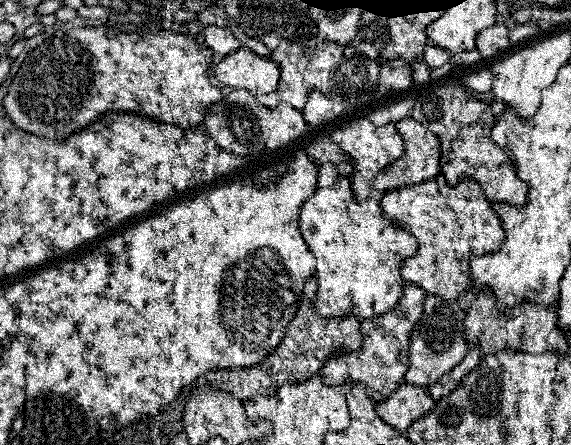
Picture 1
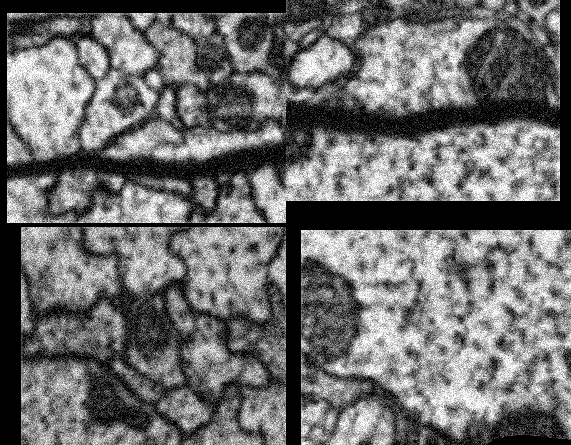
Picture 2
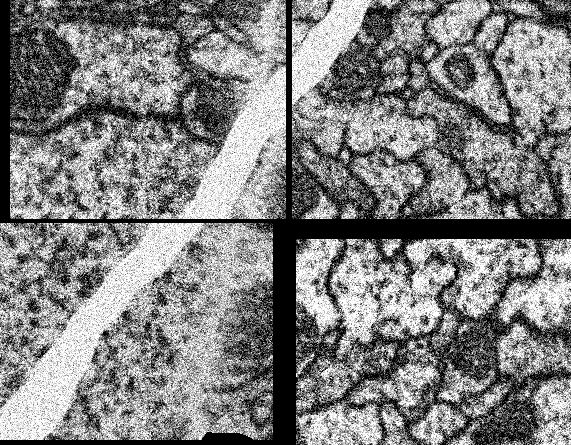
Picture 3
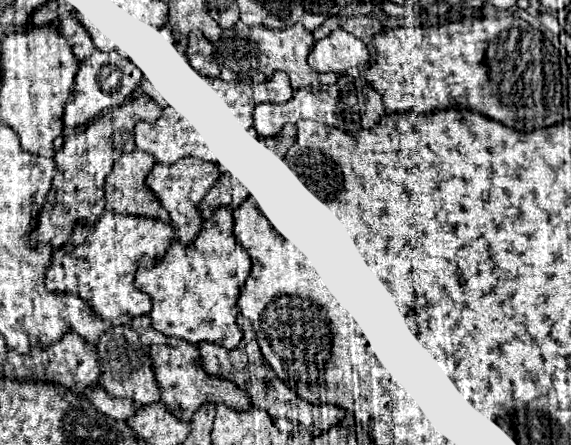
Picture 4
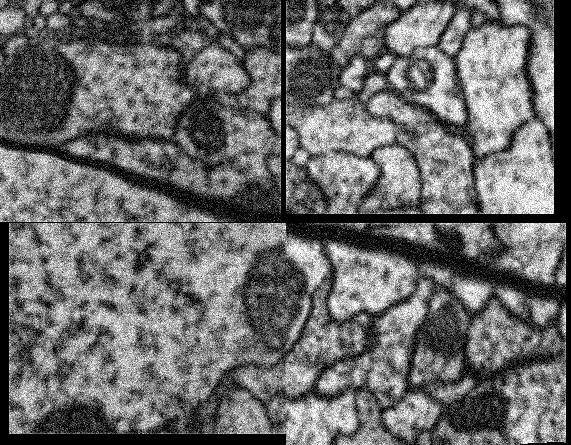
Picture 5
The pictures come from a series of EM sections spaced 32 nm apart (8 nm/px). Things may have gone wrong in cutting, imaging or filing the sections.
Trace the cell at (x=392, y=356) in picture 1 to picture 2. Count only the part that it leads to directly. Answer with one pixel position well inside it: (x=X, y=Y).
(x=209, y=366)

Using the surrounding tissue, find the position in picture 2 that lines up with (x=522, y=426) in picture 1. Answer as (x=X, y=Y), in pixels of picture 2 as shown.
(x=67, y=428)

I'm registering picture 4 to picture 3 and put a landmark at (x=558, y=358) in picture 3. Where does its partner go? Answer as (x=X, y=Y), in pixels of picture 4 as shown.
(x=33, y=362)

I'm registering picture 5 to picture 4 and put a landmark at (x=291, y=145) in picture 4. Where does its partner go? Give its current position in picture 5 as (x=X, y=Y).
(x=275, y=175)

